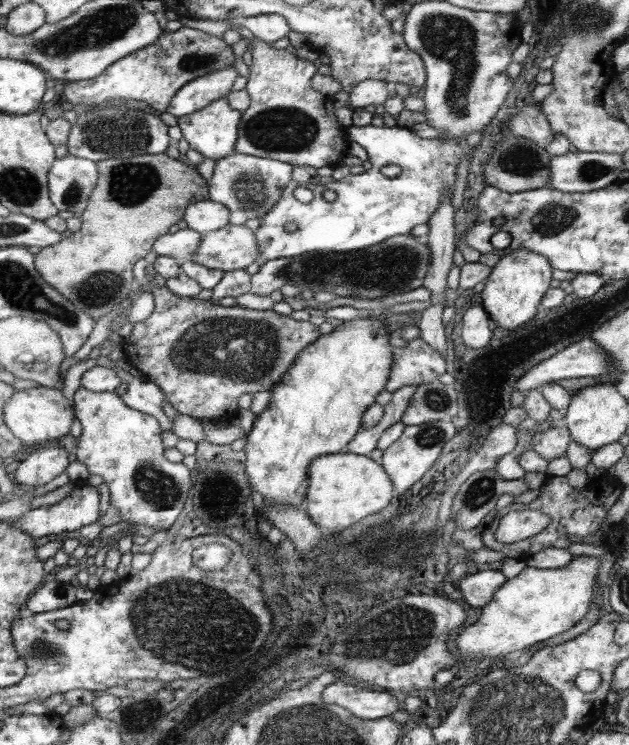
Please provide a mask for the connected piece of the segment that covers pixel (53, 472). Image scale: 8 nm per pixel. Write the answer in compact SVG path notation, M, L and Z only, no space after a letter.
M52 445L30 450L26 458L14 471L15 484L26 486L44 486L62 474L68 466L71 454L60 445Z

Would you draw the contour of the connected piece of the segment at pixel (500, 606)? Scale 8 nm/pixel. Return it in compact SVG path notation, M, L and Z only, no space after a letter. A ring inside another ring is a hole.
M574 555L566 568L541 569L526 567L514 578L506 579L474 624L462 628L454 642L460 657L467 661L502 658L516 650L528 650L544 644L548 638L574 627L588 613L594 593L600 559Z

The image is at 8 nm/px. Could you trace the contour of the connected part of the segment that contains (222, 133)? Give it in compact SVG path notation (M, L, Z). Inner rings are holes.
M222 97L210 103L208 107L202 108L201 111L178 117L177 125L181 128L184 140L188 141L189 148L197 150L206 158L218 160L234 152L234 144L237 144L237 139L240 138L241 119L242 113L232 109L226 97Z

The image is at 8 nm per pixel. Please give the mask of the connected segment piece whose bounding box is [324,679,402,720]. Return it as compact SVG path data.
M338 679L325 689L324 702L348 709L354 716L379 720L400 710L402 705L387 691L366 690L364 686Z

